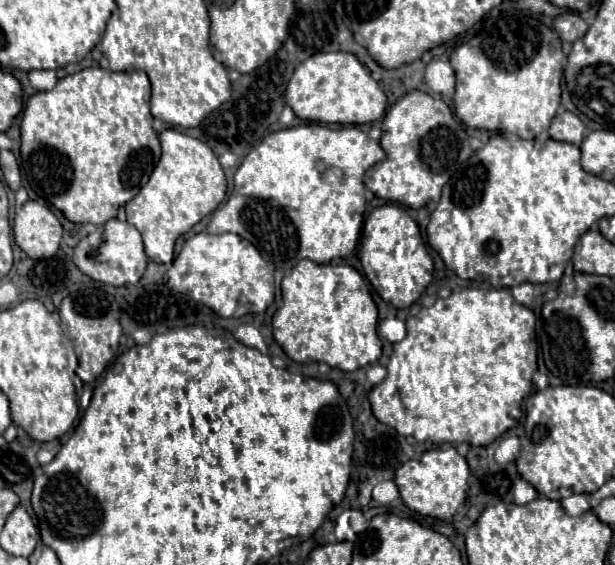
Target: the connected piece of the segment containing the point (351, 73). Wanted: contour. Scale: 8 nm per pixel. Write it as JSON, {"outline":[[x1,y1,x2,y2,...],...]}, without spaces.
{"outline":[[320,52,300,62,284,98,298,118,320,124,366,124,386,112,386,94,358,58,348,52]]}

